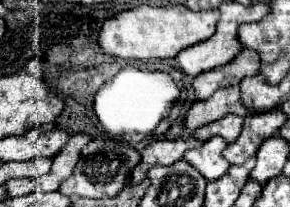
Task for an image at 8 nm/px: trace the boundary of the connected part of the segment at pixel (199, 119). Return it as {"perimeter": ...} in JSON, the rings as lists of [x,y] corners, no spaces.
{"perimeter":[[[239,86],[219,88],[211,98],[197,100],[187,114],[185,124],[193,132],[195,128],[211,124],[211,122],[215,122],[215,120],[219,120],[227,114],[237,114],[237,116],[247,116],[249,114],[249,110],[241,102]]]}

